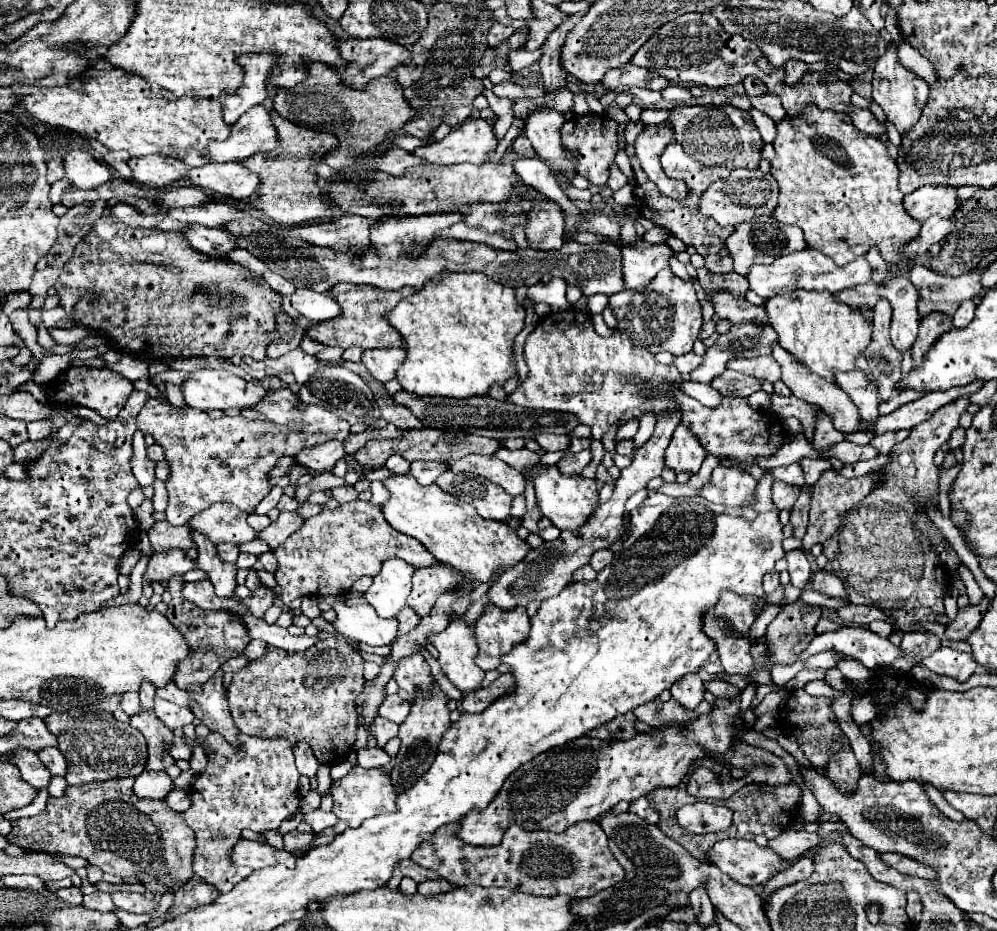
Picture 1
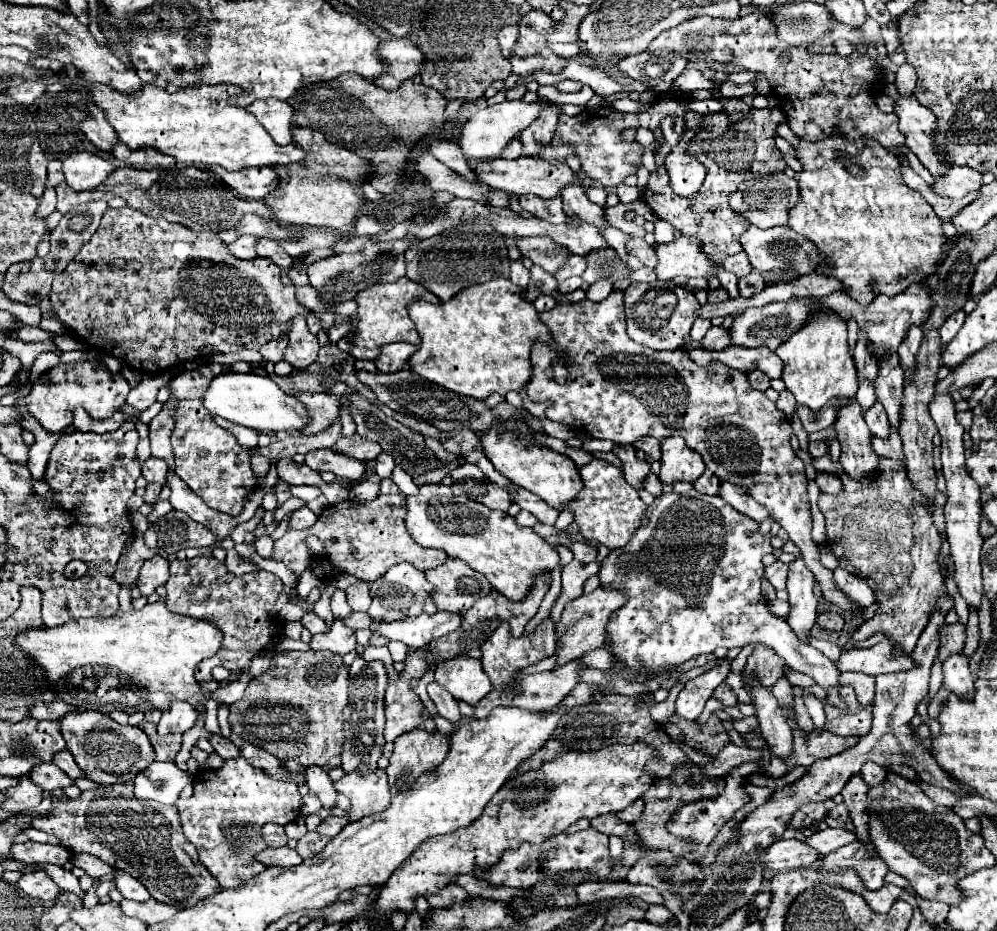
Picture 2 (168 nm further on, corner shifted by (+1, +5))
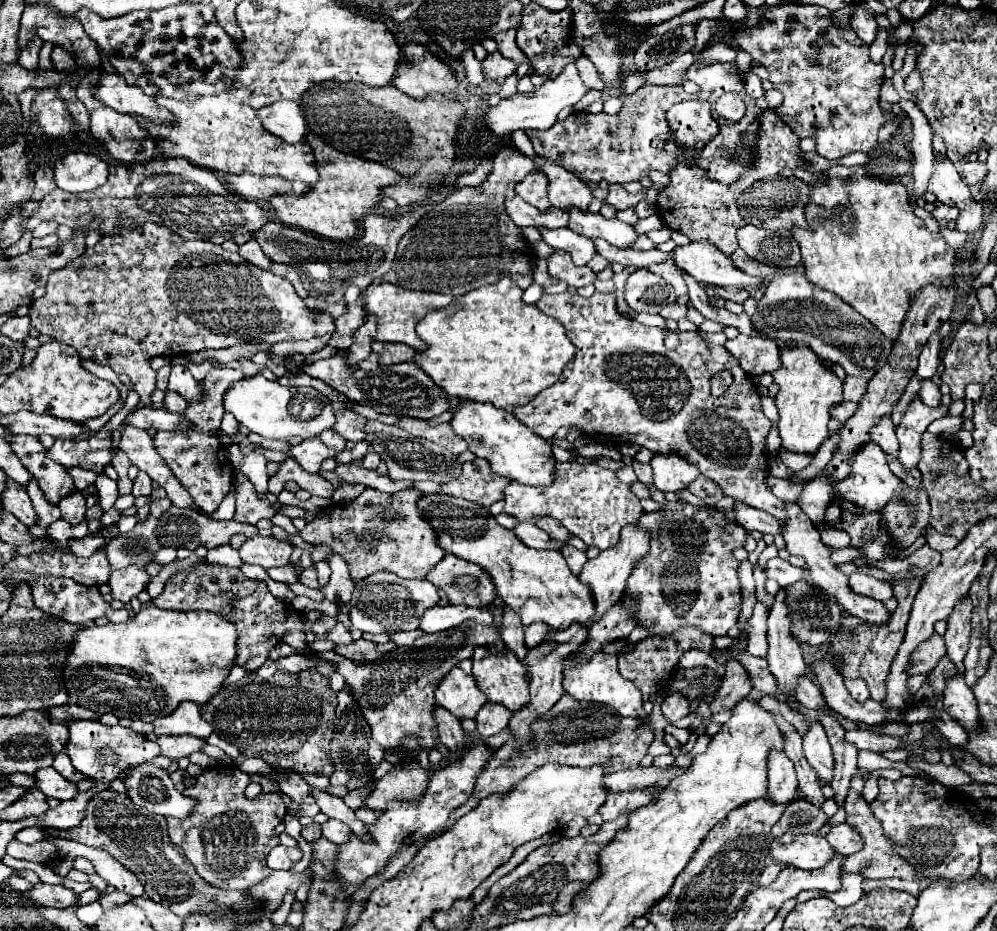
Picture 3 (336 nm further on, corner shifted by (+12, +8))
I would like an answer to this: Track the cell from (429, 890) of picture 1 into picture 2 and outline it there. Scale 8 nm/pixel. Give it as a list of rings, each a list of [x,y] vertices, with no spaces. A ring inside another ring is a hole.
[[[445,885],[445,889],[441,889],[441,893],[435,895],[425,895],[425,899],[429,901],[429,905],[451,905],[455,901],[465,901],[467,899],[467,891],[459,885]]]

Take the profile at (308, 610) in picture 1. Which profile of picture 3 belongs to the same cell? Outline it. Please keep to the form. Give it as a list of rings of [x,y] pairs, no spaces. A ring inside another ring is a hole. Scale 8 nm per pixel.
[[[356,640],[348,646],[338,646],[336,652],[350,658],[350,660],[358,660],[358,662],[364,662],[364,660],[375,660],[382,658],[386,654],[389,654],[396,649],[396,645],[393,641],[389,641],[384,644],[366,642],[366,640]]]

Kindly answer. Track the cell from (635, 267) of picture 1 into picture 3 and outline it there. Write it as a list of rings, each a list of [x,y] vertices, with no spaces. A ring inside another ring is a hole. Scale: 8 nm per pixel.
[[[692,242],[688,246],[678,246],[674,250],[676,266],[698,282],[716,284],[716,286],[740,286],[748,292],[760,290],[762,280],[748,276],[746,272],[738,270],[732,258],[724,256],[714,244],[710,242]]]

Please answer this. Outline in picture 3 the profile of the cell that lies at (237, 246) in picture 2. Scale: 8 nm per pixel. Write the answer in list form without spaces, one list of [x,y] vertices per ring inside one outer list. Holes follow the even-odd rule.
[[[248,240],[246,244],[242,244],[242,246],[240,246],[240,256],[242,256],[246,262],[250,262],[250,264],[262,268],[262,270],[270,270],[270,266],[272,266],[272,262],[264,256],[264,252],[260,250],[260,246],[258,246],[256,240]]]

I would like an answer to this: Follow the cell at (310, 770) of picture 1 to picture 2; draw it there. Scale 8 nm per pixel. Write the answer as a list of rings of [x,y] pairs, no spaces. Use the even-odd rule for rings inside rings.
[[[319,765],[307,767],[305,769],[305,779],[307,779],[309,789],[319,795],[319,801],[323,803],[323,807],[331,809],[335,805],[335,791],[333,791],[333,781],[325,773],[325,769],[321,769]]]

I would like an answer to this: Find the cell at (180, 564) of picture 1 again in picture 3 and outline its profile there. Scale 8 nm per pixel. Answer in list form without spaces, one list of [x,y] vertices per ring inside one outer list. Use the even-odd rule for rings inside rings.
[[[128,566],[122,570],[116,570],[110,574],[108,584],[112,588],[112,598],[128,604],[134,596],[138,596],[150,582],[150,576],[146,574],[146,568],[142,566]]]

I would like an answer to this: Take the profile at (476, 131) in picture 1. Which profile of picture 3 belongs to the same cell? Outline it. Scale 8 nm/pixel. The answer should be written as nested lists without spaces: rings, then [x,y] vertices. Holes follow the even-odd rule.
[[[568,64],[556,78],[546,80],[540,88],[534,88],[532,92],[526,94],[514,94],[508,100],[500,100],[498,106],[490,108],[486,114],[486,124],[490,128],[492,134],[504,136],[504,134],[512,134],[514,130],[546,130],[550,126],[554,126],[556,116],[560,110],[564,110],[566,106],[574,106],[590,88],[580,80],[578,76],[578,68],[576,64]]]

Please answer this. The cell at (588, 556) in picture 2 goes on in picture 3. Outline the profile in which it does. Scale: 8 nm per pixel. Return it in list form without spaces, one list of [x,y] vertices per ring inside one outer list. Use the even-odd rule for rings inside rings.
[[[520,522],[516,528],[514,528],[514,534],[518,540],[522,540],[526,546],[530,548],[538,548],[538,550],[560,550],[560,546],[564,542],[558,542],[558,540],[552,540],[542,528],[538,528],[536,524],[532,522]]]

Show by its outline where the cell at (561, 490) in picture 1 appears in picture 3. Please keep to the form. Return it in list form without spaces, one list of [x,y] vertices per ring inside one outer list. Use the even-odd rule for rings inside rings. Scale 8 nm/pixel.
[[[466,398],[450,400],[456,400],[458,404],[456,406],[450,402],[450,412],[454,414],[450,426],[454,434],[464,438],[468,442],[468,448],[476,456],[486,458],[496,474],[512,478],[514,482],[526,486],[548,486],[552,482],[556,460],[552,456],[552,444],[548,440],[538,438],[538,434],[534,434],[532,430],[526,430],[526,426],[522,426],[522,422],[518,422],[508,410],[490,406],[488,402],[472,402]]]

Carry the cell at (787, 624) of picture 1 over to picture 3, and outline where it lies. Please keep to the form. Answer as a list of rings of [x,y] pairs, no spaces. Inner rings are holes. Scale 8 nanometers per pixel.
[[[730,660],[726,664],[722,684],[720,684],[714,700],[710,702],[712,722],[724,724],[730,718],[734,704],[738,700],[742,700],[742,696],[748,696],[750,690],[752,690],[752,684],[750,684],[748,672],[736,660]]]

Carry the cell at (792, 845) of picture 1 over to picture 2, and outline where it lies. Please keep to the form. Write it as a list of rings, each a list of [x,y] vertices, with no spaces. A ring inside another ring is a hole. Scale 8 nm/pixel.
[[[827,827],[827,829],[817,831],[811,837],[807,837],[805,839],[805,845],[809,845],[811,849],[815,849],[817,853],[821,853],[825,857],[831,851],[835,851],[837,847],[847,845],[851,841],[855,841],[855,835],[853,833],[847,833],[845,829],[829,829]]]

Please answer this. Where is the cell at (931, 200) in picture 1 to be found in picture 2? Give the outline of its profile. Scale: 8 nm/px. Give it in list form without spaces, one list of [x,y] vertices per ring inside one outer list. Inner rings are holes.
[[[953,167],[945,177],[933,177],[933,191],[941,197],[961,199],[969,191],[981,187],[981,173],[971,167]]]

